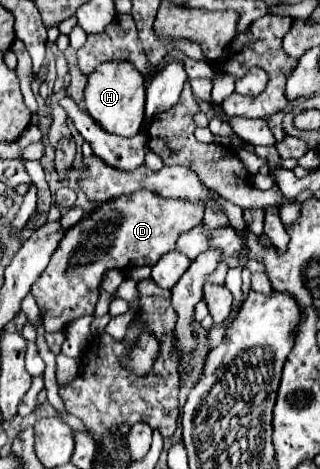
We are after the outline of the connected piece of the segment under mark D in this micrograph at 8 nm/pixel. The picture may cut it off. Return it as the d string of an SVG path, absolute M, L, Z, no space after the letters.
M134 191L102 203L92 213L70 227L50 265L32 287L32 295L44 313L44 329L60 331L70 321L82 315L92 315L98 301L100 281L110 269L132 269L140 265L152 267L160 255L174 249L174 243L190 227L196 227L204 217L202 203L186 203L186 199L162 199L154 191Z

